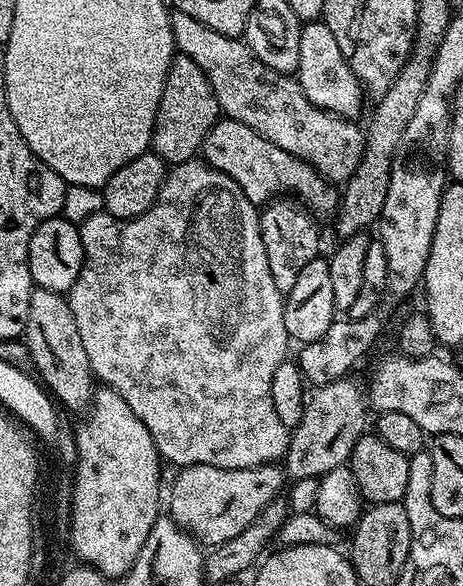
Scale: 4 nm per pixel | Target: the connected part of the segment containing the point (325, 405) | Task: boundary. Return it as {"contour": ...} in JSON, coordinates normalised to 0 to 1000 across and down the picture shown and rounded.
{"contour":[[[739,643],[717,654],[693,657],[667,677],[650,720],[629,735],[624,766],[613,780],[613,804],[624,817],[637,821],[648,816],[691,816],[708,802],[741,797],[754,787],[769,754],[788,742],[790,717],[795,706],[799,708],[795,676],[784,657],[780,662],[756,647]]]}

